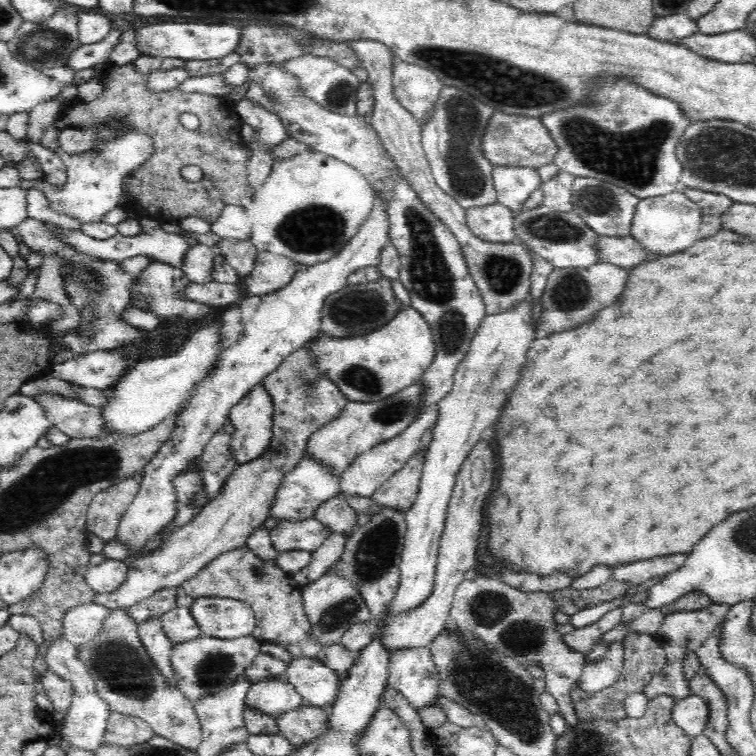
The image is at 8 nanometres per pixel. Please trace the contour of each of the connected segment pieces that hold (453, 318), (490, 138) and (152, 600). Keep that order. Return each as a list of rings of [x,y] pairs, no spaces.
[[[260,61],[249,65],[249,68],[246,84],[260,84],[256,88],[263,91],[267,106],[270,106],[269,112],[279,118],[289,138],[341,160],[361,172],[370,183],[375,197],[386,205],[388,239],[400,257],[399,280],[411,296],[411,307],[422,315],[433,333],[436,358],[420,378],[423,391],[419,396],[419,411],[414,420],[394,438],[358,456],[340,478],[338,495],[342,499],[345,499],[344,496],[368,498],[406,464],[420,448],[422,436],[436,426],[440,400],[444,400],[452,390],[457,368],[470,352],[470,345],[482,329],[482,320],[487,316],[483,296],[474,282],[462,245],[453,230],[419,198],[394,157],[390,157],[369,119],[358,114],[344,115],[322,107],[304,93],[300,77],[282,67],[281,63]]]
[[[495,112],[488,122],[488,130],[482,140],[482,151],[495,166],[517,166],[518,168],[542,168],[554,163],[558,156],[558,143],[550,135],[548,127],[538,118]]]
[[[178,586],[163,588],[152,596],[138,601],[126,611],[132,613],[132,617],[138,624],[148,617],[160,617],[178,606],[178,592],[180,592],[180,587]]]

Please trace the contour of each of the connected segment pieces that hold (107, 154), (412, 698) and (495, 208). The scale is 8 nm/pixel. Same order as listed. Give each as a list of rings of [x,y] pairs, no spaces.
[[[54,124],[46,126],[41,134],[40,145],[52,150],[64,163],[67,178],[66,186],[62,190],[55,190],[51,183],[44,180],[39,181],[36,188],[44,192],[50,207],[56,213],[77,218],[82,226],[92,224],[92,222],[102,222],[102,216],[106,216],[108,212],[117,208],[123,193],[124,180],[132,172],[142,168],[142,164],[146,164],[154,156],[154,152],[156,152],[154,139],[144,129],[132,129],[115,139],[98,143],[93,149],[69,154],[59,145],[59,133],[60,130]]]
[[[428,648],[394,652],[389,656],[387,672],[388,685],[396,688],[416,713],[437,706],[439,678]]]
[[[498,202],[466,209],[466,227],[472,235],[486,242],[516,242],[514,213]]]

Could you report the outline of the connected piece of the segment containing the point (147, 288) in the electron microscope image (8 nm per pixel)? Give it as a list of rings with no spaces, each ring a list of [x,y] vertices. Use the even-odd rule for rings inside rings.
[[[153,262],[135,279],[132,295],[138,293],[142,299],[148,299],[152,303],[152,311],[159,316],[160,320],[174,320],[174,317],[190,320],[202,318],[214,312],[214,306],[179,299],[183,288],[186,288],[190,283],[188,276],[178,266],[164,262]]]

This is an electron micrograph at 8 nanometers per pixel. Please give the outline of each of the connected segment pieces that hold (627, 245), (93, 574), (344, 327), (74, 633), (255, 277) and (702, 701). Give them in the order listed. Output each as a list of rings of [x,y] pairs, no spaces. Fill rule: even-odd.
[[[599,236],[595,243],[598,263],[615,265],[628,270],[642,262],[650,261],[650,255],[630,236]]]
[[[107,560],[88,567],[83,579],[94,592],[109,593],[126,580],[127,572],[128,567],[124,560]]]
[[[382,276],[370,284],[348,285],[344,290],[329,295],[322,308],[321,333],[334,339],[356,339],[372,335],[394,320],[403,308],[391,287],[391,280]]]
[[[92,602],[68,607],[61,618],[62,636],[74,646],[91,641],[97,635],[108,611],[105,606]]]
[[[257,251],[254,270],[238,282],[244,296],[276,292],[293,280],[296,266],[290,259],[270,251]]]
[[[698,695],[677,699],[673,709],[674,721],[690,738],[704,732],[710,714],[710,704],[706,698]]]

